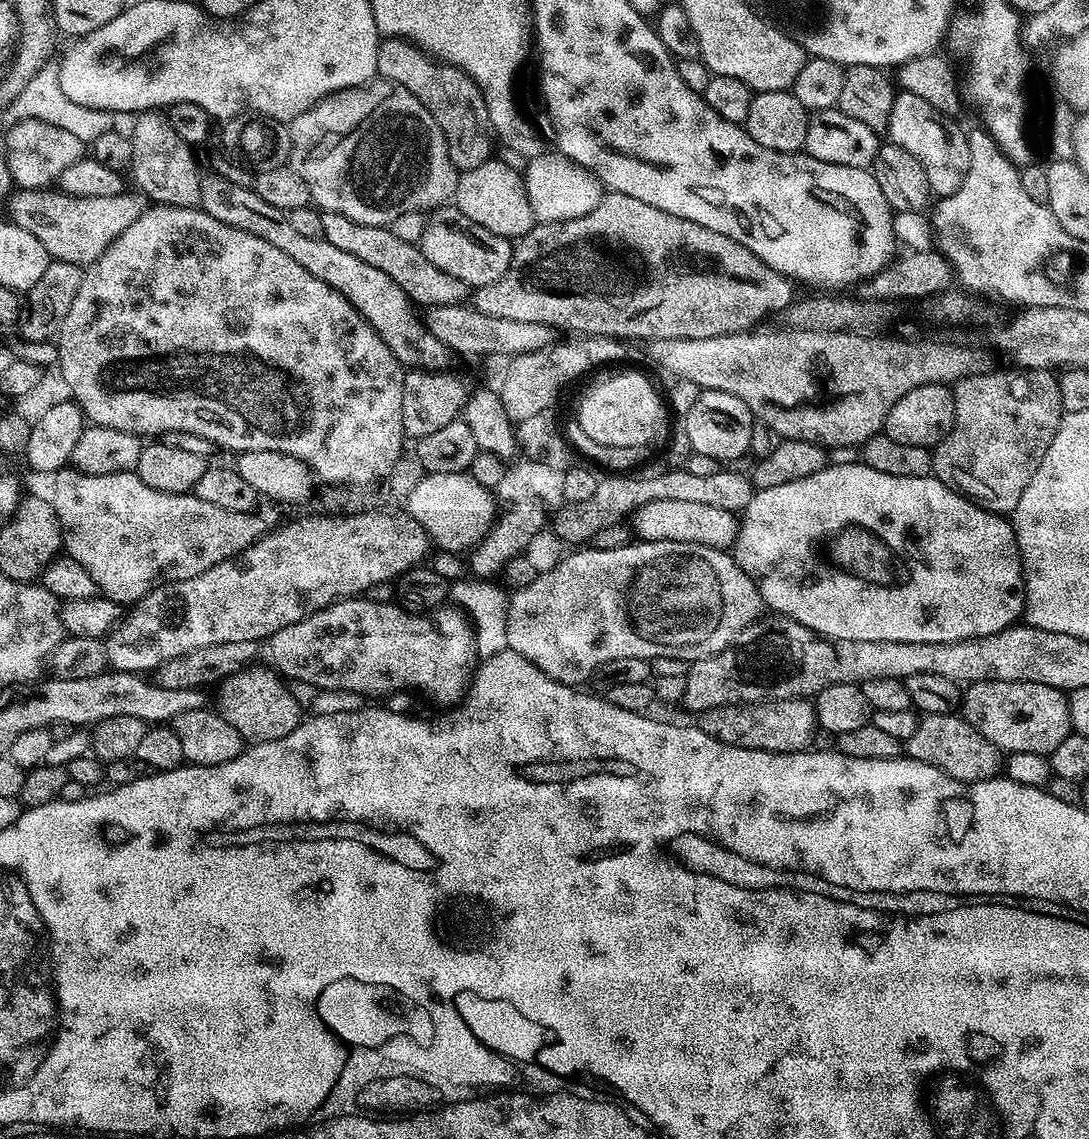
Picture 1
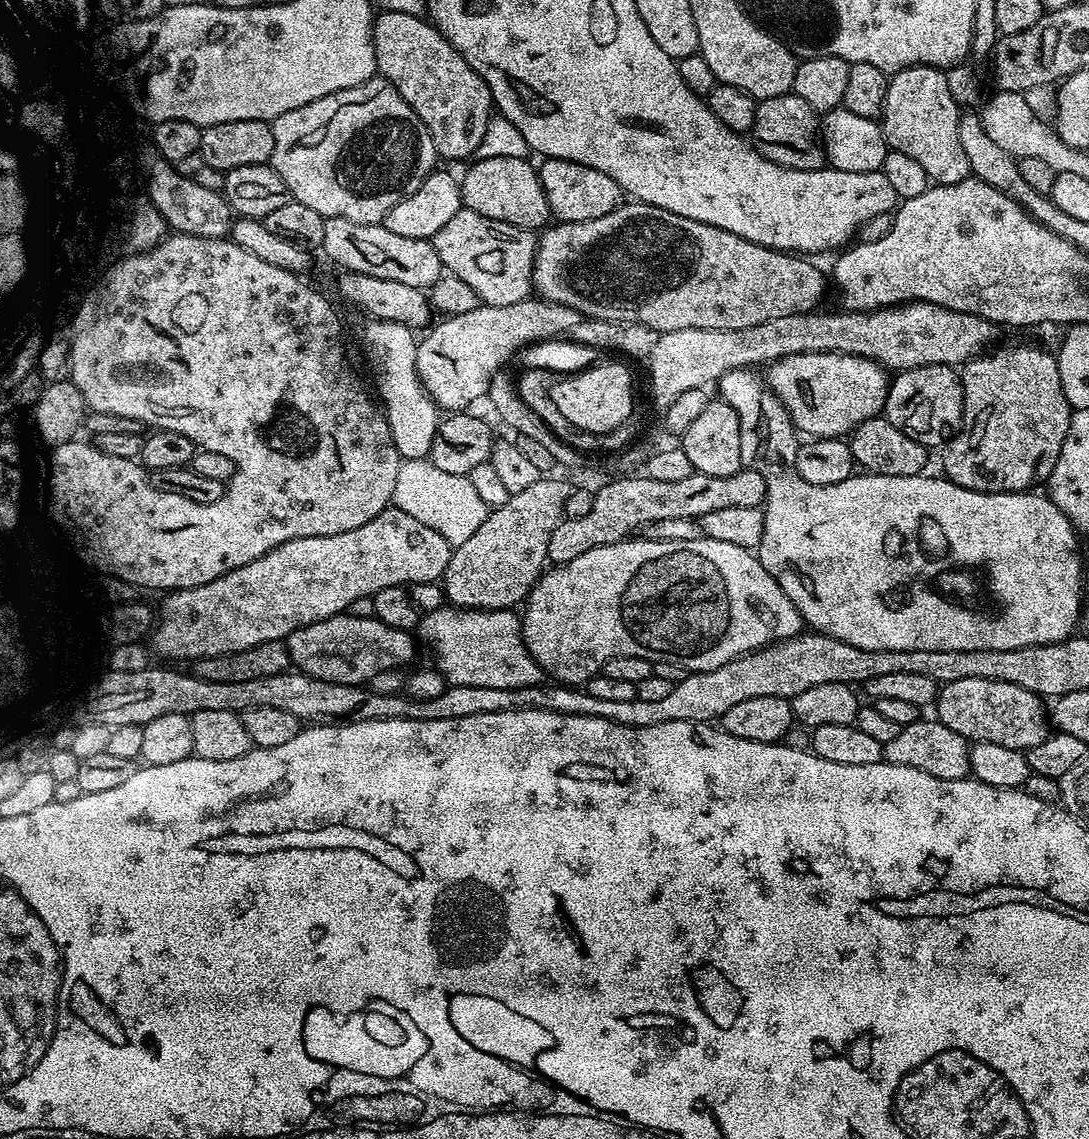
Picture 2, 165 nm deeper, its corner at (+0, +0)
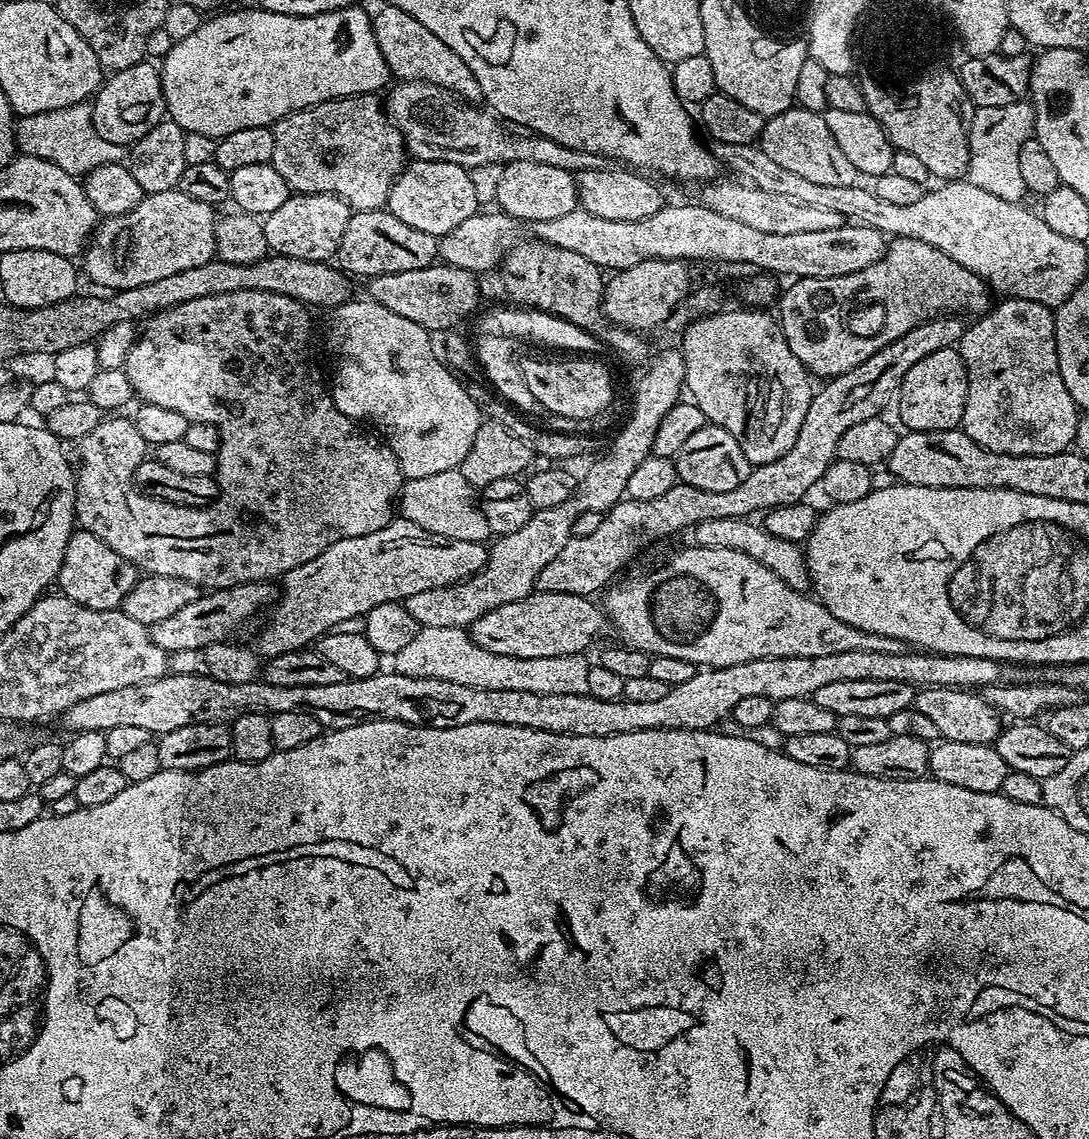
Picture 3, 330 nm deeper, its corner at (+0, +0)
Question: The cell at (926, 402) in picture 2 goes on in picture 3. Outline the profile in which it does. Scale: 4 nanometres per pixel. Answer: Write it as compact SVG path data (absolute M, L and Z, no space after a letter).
M955 347L934 350L934 354L926 354L922 362L914 362L910 366L906 378L902 378L902 386L894 401L894 409L900 415L899 423L909 432L933 432L934 430L950 430L960 428L960 419L966 406L966 394L968 393L968 375L964 369L964 363L959 351Z

